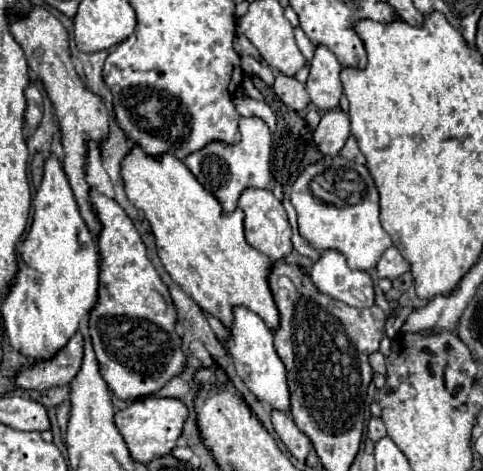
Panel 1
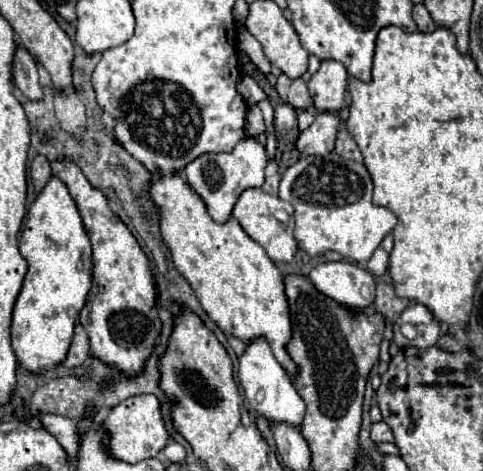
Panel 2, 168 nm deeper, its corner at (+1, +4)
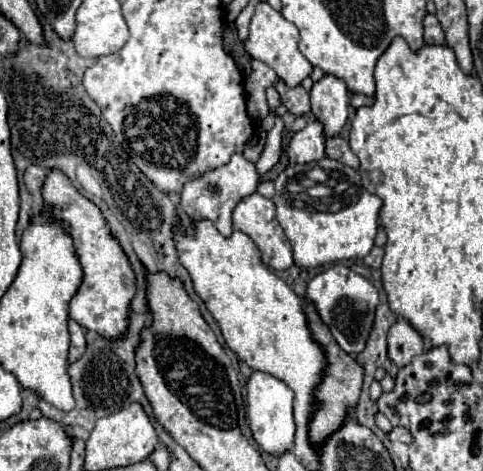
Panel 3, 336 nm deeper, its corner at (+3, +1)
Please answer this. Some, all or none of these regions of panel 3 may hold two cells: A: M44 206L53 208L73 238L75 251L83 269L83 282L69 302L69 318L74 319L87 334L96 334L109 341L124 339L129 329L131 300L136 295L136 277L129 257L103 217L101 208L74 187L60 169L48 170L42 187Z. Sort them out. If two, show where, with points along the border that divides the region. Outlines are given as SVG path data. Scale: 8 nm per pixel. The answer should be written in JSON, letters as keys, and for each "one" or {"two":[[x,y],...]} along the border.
{"A":"one"}

